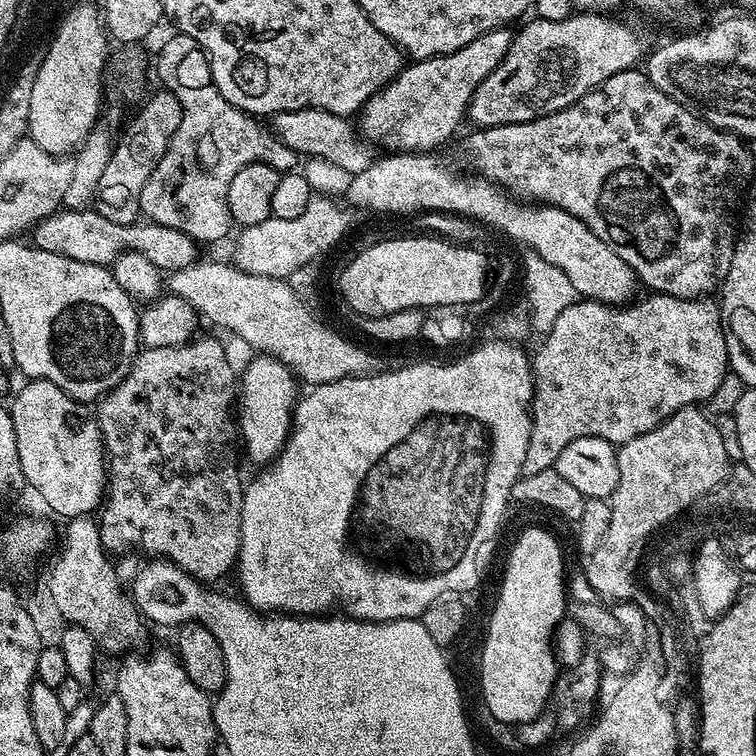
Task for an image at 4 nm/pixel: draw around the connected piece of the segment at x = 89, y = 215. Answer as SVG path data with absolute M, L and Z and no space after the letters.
M87 207L57 210L31 229L31 243L35 247L46 250L50 254L62 254L66 258L74 258L74 262L87 264L111 265L117 255L125 251L136 251L154 262L161 273L171 274L178 269L197 263L197 241L191 240L182 230L174 230L170 226L137 222L119 224L110 222L110 218L102 218L95 210Z

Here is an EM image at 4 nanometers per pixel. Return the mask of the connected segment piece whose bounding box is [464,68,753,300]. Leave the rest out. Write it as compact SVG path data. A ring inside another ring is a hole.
M627 68L625 72L614 74L606 78L606 82L602 82L597 88L578 98L578 102L549 116L540 116L530 122L481 128L473 133L473 136L465 142L464 148L468 151L469 162L477 168L475 171L483 179L499 184L505 192L521 201L549 204L552 208L561 208L574 214L574 218L578 218L587 228L594 230L594 234L598 234L598 238L602 238L602 242L606 242L606 246L610 246L610 250L614 250L614 254L618 254L618 258L622 258L622 262L626 262L626 266L634 270L637 281L643 287L645 284L653 293L661 296L677 296L683 300L695 300L715 293L724 283L726 270L730 270L730 258L734 258L738 239L736 211L739 208L741 211L742 197L753 183L752 156L747 148L749 145L741 137L709 124L687 103L662 94L662 90L658 90L658 86L654 86L654 82L650 82L650 78L643 71Z

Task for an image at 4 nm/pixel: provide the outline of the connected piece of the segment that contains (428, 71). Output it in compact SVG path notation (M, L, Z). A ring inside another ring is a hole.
M507 27L496 28L474 38L462 50L454 50L454 54L431 56L409 63L409 68L401 67L395 78L364 104L358 116L359 135L377 149L384 148L380 150L435 153L439 144L455 134L460 119L465 119L474 90L507 54L514 37L508 31Z

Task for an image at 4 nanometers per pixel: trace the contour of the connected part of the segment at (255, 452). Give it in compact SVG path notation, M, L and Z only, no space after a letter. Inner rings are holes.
M263 354L253 355L252 361L245 366L238 380L238 436L242 448L248 451L248 456L256 466L264 466L280 451L292 426L292 410L296 407L298 391L296 392L297 377L292 369L287 368L281 360Z

